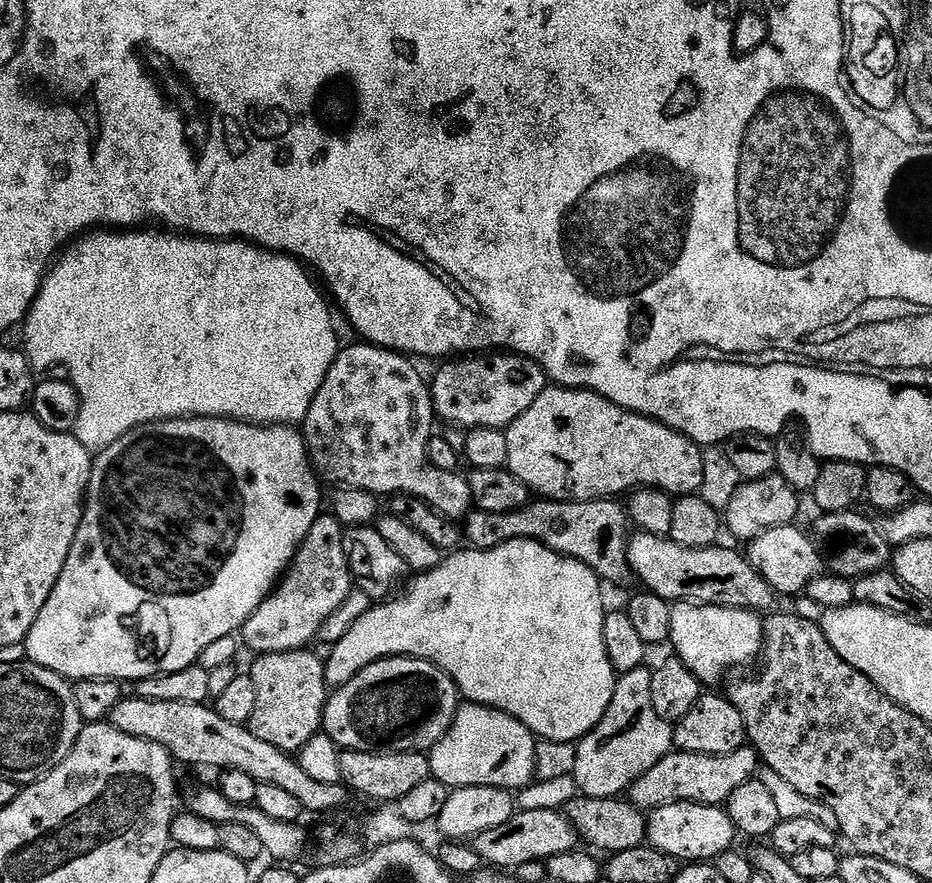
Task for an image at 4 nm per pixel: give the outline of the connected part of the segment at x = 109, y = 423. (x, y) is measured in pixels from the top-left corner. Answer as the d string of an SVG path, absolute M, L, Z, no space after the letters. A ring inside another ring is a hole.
M93 230L69 244L51 265L22 325L22 348L33 369L52 368L55 364L61 364L68 371L67 379L80 396L80 413L74 434L78 442L82 442L82 446L86 446L93 454L110 447L118 442L118 438L122 438L122 434L130 434L130 430L138 426L159 420L180 420L184 416L218 416L225 420L261 426L300 426L310 410L310 402L314 402L314 394L322 390L322 382L326 382L326 374L336 360L338 351L336 328L332 325L332 312L328 309L329 301L323 291L320 293L316 289L307 271L309 269L301 261L291 256L285 256L282 252L269 252L266 248L258 248L238 239L210 240L173 234L168 230Z

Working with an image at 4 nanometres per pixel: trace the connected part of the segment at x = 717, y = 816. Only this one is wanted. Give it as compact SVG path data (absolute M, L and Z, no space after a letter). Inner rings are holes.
M678 802L670 806L658 806L647 813L647 818L647 843L681 862L715 861L717 856L729 851L735 845L732 843L738 840L738 833L727 811L714 804Z

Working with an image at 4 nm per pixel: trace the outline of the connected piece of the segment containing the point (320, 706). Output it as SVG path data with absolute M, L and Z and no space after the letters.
M302 648L293 652L257 655L253 660L256 661L252 664L250 675L254 682L254 715L250 717L247 727L254 738L262 738L262 742L270 742L270 746L276 746L283 752L299 753L310 738L318 735L324 723L324 704L330 695L330 689L324 682L324 660L316 657L312 650Z

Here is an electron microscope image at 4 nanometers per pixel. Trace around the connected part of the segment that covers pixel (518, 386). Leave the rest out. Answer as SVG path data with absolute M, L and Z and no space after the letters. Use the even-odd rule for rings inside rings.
M472 354L467 358L452 358L430 380L432 407L448 426L460 430L498 428L506 430L530 406L534 398L549 387L550 381L540 365L525 356L515 354Z

